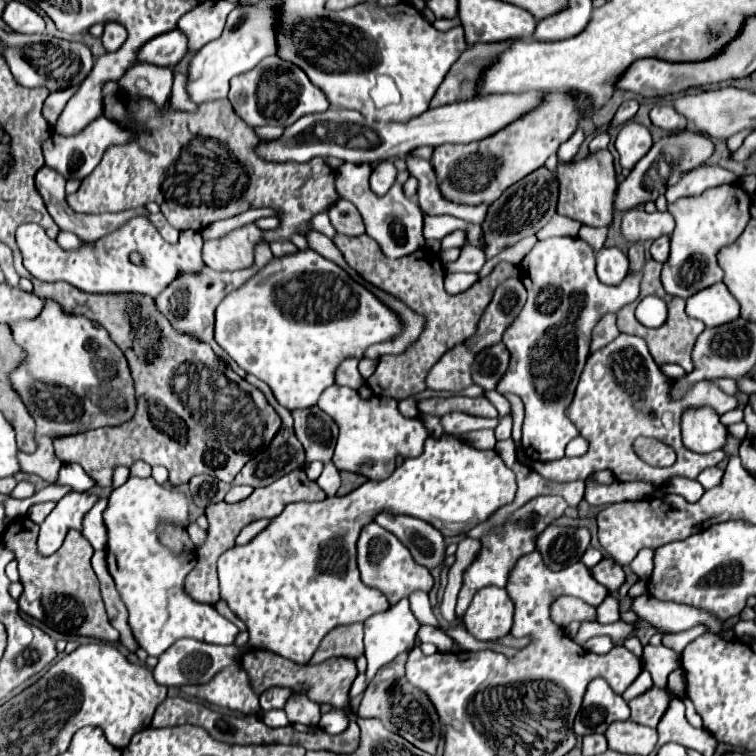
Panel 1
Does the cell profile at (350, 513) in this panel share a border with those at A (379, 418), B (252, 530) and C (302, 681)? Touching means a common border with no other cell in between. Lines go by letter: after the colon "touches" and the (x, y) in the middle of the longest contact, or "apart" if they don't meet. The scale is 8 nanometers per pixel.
A: touches (422, 450)
B: touches (255, 535)
C: touches (278, 655)

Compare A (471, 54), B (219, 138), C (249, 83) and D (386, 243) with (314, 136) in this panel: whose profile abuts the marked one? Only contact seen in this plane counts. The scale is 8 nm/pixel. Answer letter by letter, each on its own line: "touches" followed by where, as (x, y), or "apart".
A: touches (453, 102)
B: touches (286, 161)
C: touches (307, 115)
D: touches (359, 163)

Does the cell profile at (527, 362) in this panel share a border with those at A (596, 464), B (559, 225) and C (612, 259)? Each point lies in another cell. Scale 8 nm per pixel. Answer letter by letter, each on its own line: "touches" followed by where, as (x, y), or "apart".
A: touches (572, 398)
B: touches (557, 236)
C: touches (599, 279)

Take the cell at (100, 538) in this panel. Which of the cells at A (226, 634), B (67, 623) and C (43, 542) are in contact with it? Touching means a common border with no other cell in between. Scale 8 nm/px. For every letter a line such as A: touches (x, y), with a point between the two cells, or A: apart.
A: touches (105, 524)
B: touches (87, 540)
C: touches (86, 512)

